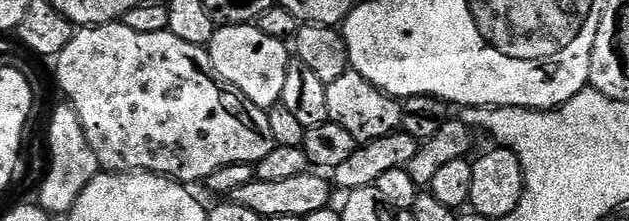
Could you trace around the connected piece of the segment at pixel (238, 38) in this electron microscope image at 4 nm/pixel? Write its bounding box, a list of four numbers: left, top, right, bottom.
[209,23,289,109]

